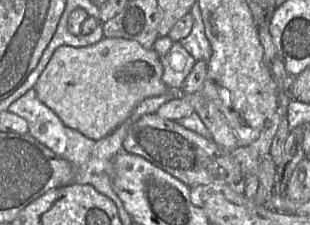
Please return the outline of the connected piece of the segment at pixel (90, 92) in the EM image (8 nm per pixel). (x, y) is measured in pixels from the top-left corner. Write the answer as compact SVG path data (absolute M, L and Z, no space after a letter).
M103 37L99 42L86 47L58 47L33 89L37 98L50 108L64 125L90 139L100 140L126 121L141 101L168 93L169 88L162 81L162 75L163 66L154 49L145 49L134 40Z

